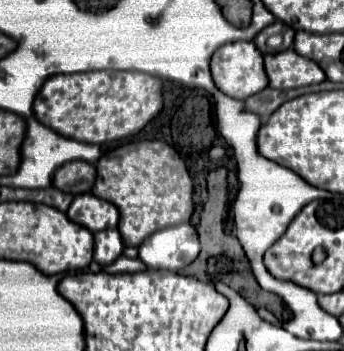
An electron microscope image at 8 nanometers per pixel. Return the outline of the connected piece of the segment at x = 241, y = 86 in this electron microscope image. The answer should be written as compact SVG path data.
M253 42L221 46L211 58L211 76L215 86L235 100L245 100L267 88L263 54Z

